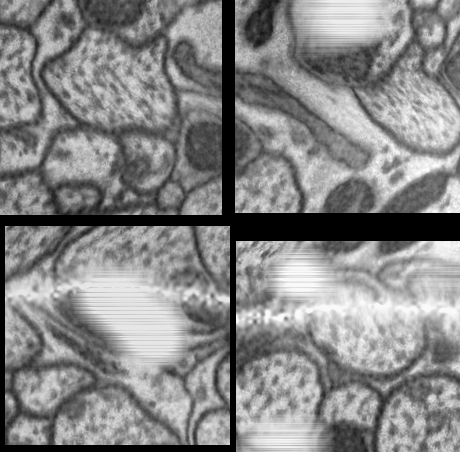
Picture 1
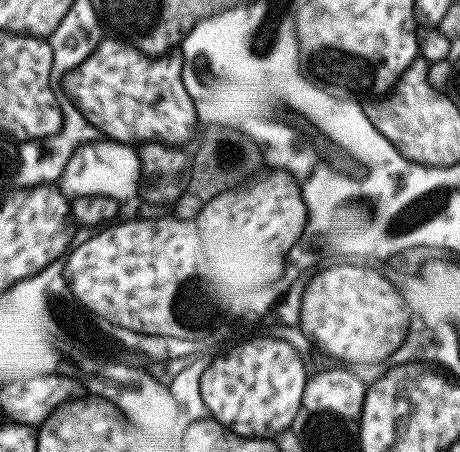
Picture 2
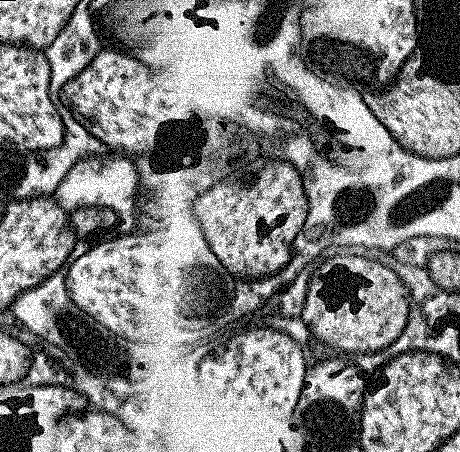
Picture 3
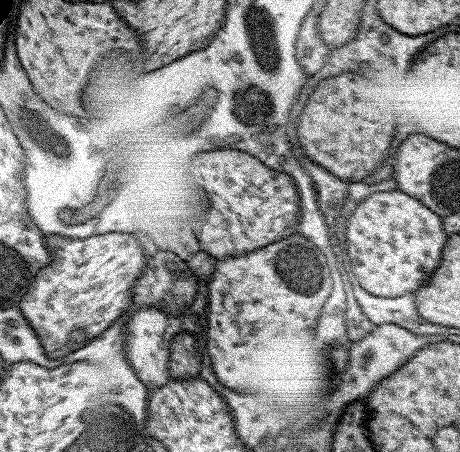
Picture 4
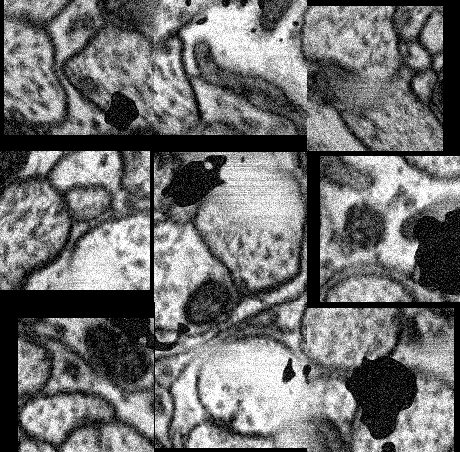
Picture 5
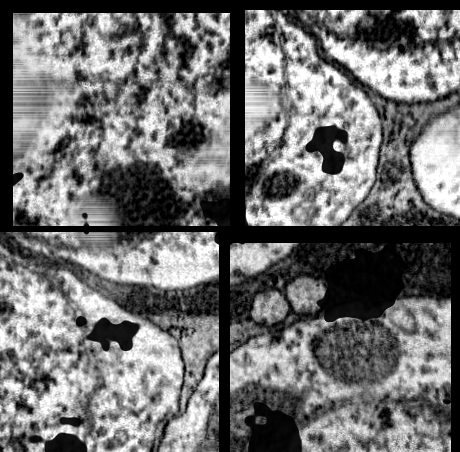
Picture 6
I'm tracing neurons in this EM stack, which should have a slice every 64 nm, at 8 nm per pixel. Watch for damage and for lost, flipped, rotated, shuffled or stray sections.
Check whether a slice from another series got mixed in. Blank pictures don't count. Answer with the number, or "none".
6

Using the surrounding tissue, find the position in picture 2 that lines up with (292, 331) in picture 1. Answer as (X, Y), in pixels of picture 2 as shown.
(277, 321)

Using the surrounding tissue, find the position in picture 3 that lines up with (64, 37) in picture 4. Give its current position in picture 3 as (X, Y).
(375, 9)

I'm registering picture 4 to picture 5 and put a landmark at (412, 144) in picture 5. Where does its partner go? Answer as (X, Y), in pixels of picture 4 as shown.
(192, 12)

